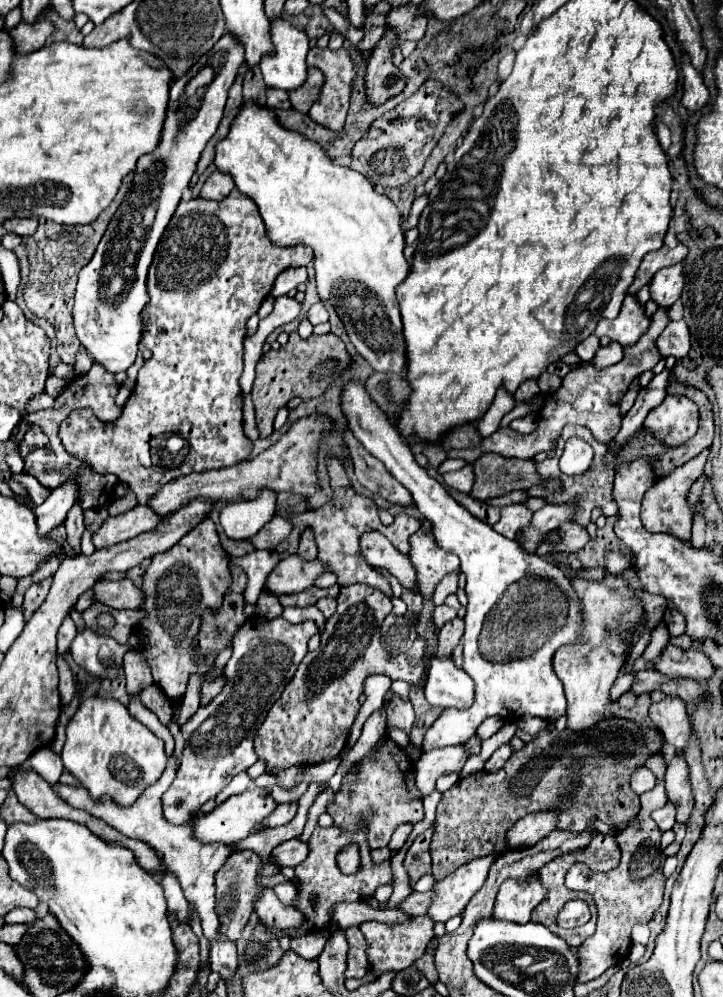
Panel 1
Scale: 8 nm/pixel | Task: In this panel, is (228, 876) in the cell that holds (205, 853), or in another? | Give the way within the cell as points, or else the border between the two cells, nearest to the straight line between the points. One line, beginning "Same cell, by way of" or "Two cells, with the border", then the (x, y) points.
Two cells, with the border (235, 942), (225, 939), (218, 932), (219, 920), (215, 911), (215, 877), (232, 854), (243, 851)

